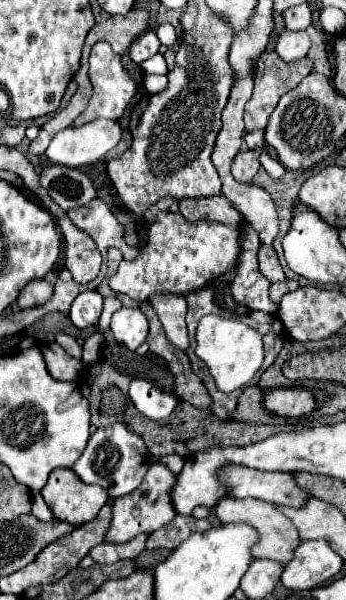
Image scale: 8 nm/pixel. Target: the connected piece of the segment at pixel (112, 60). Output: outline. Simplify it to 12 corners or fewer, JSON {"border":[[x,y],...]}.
{"border":[[109,43],[89,57],[93,97],[75,119],[119,119],[133,97],[143,97]]}

